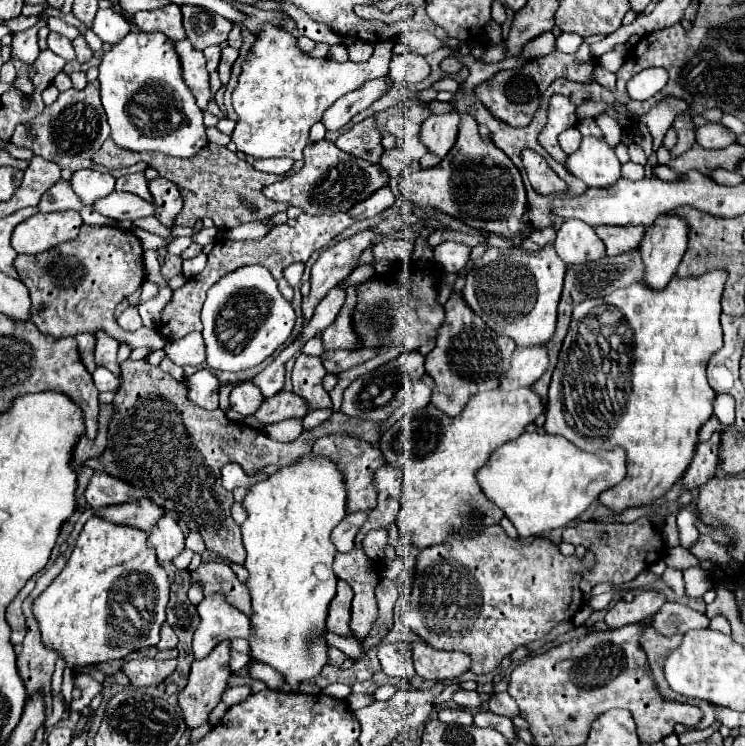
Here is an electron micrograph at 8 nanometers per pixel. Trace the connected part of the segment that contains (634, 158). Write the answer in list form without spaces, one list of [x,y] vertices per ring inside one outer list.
[[[633,142],[633,144],[629,144],[627,148],[629,148],[629,160],[631,160],[631,162],[637,162],[637,164],[641,164],[641,166],[647,164],[647,156],[645,156],[645,152],[641,150],[639,144]]]

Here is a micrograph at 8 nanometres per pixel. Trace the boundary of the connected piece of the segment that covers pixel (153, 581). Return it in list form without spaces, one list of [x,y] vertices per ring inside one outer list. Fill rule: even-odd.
[[[91,516],[83,526],[73,554],[61,574],[33,602],[33,616],[39,624],[43,646],[57,652],[57,656],[65,660],[65,668],[79,670],[109,660],[121,660],[135,650],[155,646],[159,642],[159,630],[165,622],[167,600],[169,578],[157,562],[155,552],[147,546],[147,532],[129,526],[115,526],[107,520]]]

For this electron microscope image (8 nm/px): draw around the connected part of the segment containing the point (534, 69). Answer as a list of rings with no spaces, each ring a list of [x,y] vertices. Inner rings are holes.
[[[583,42],[575,54],[553,52],[549,56],[529,60],[521,70],[501,70],[489,82],[479,84],[475,94],[481,100],[481,104],[487,106],[487,110],[491,110],[493,118],[515,128],[525,128],[531,122],[545,90],[551,86],[553,80],[565,78],[571,82],[591,82],[593,70],[595,70],[595,58],[591,56],[589,44]]]

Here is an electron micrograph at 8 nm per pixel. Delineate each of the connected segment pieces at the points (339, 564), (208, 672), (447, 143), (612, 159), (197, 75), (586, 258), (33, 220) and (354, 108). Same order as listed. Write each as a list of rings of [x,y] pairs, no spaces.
[[[361,546],[347,554],[337,554],[333,562],[333,572],[339,580],[345,580],[353,592],[353,612],[351,612],[351,630],[355,638],[365,638],[377,618],[377,600],[375,588],[379,584],[379,574],[369,568],[369,558],[363,554]]]
[[[221,642],[219,646],[215,646],[215,650],[207,658],[195,660],[191,664],[191,674],[189,674],[187,686],[179,692],[179,708],[181,708],[181,716],[187,724],[187,730],[193,730],[193,728],[199,728],[201,724],[205,724],[211,710],[221,700],[221,694],[227,688],[227,678],[231,676],[231,670],[229,670],[227,662],[229,662],[227,642]]]
[[[455,110],[441,114],[441,116],[431,114],[421,124],[419,140],[427,148],[427,152],[443,158],[455,144],[455,138],[459,132],[457,126],[459,126],[459,114]]]
[[[593,136],[583,138],[581,148],[569,156],[567,168],[589,188],[609,188],[621,178],[621,164],[613,148],[605,140]]]
[[[189,40],[175,42],[175,46],[183,62],[183,80],[189,86],[191,94],[195,96],[197,106],[205,110],[213,98],[211,88],[209,88],[209,72],[205,68],[205,56],[201,50],[195,50]]]
[[[565,220],[557,230],[555,250],[567,266],[595,262],[605,256],[605,246],[595,228],[581,220]]]
[[[75,210],[35,214],[15,226],[11,246],[17,254],[39,254],[55,248],[61,242],[73,240],[79,234],[83,218]]]
[[[377,78],[371,82],[365,82],[361,88],[357,88],[355,92],[345,94],[343,98],[339,98],[331,108],[327,108],[323,112],[323,126],[327,132],[337,132],[341,130],[355,114],[359,114],[361,110],[369,108],[377,98],[381,98],[381,94],[387,92],[387,84],[385,78]]]

